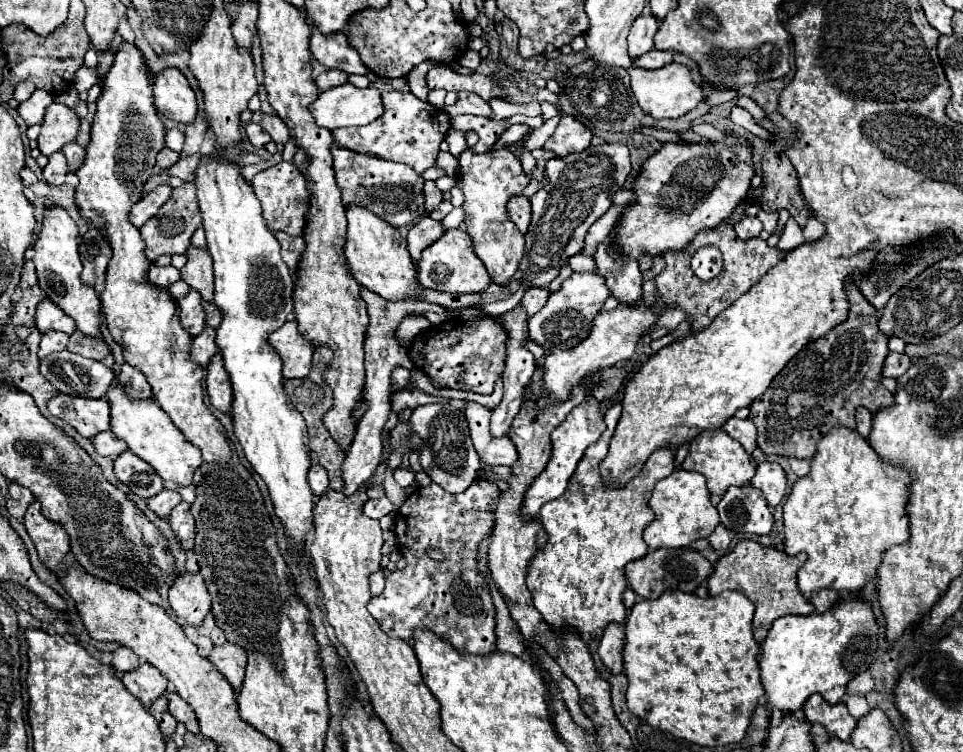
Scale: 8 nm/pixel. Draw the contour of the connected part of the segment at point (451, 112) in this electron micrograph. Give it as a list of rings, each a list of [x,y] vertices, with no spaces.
[[[461,91],[459,93],[459,101],[453,107],[444,107],[443,111],[449,117],[457,117],[457,115],[479,115],[479,117],[491,117],[493,111],[489,107],[489,103],[485,99],[481,99],[475,93],[467,93]]]

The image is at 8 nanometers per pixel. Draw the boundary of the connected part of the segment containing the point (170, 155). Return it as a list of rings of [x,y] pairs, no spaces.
[[[161,149],[161,153],[157,155],[157,167],[161,167],[161,169],[165,169],[165,167],[171,167],[173,163],[177,163],[179,161],[179,153],[175,153],[175,151],[171,151],[171,149]]]

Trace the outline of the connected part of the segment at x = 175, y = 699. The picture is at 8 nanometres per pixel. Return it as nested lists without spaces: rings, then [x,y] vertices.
[[[167,693],[167,699],[169,699],[169,713],[177,721],[183,721],[187,731],[199,735],[199,725],[197,725],[197,717],[195,717],[193,709],[189,709],[189,705],[177,693]]]

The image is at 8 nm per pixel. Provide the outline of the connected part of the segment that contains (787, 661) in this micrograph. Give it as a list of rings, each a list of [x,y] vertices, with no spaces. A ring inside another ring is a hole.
[[[849,599],[839,601],[827,613],[811,613],[805,617],[785,615],[773,623],[761,643],[759,669],[767,695],[767,703],[781,713],[803,709],[809,695],[819,693],[831,703],[839,703],[853,675],[869,669],[877,651],[877,623],[871,605]]]

